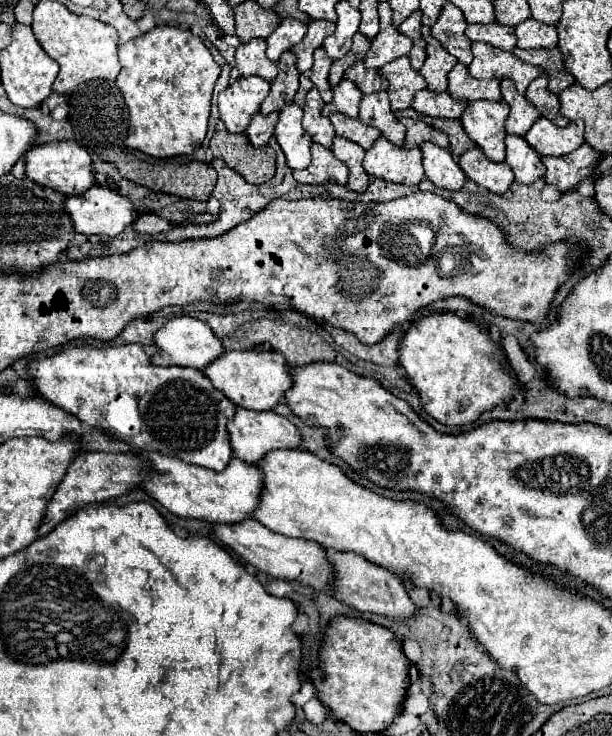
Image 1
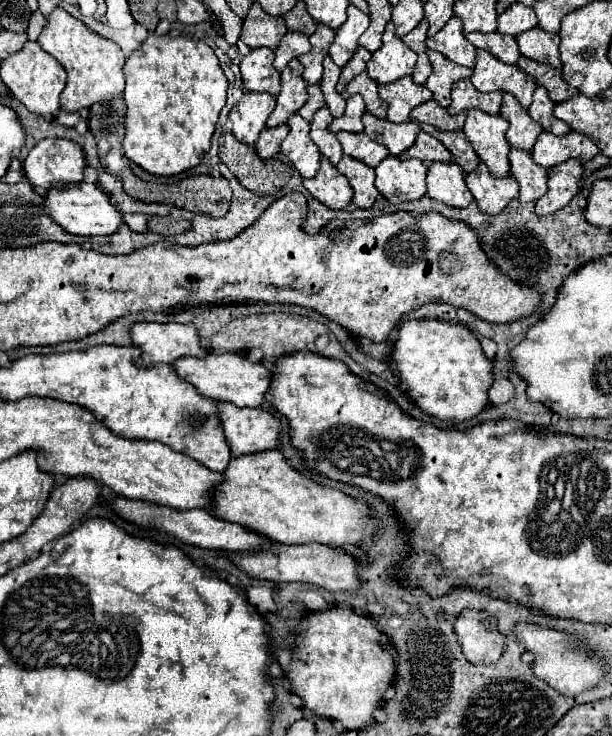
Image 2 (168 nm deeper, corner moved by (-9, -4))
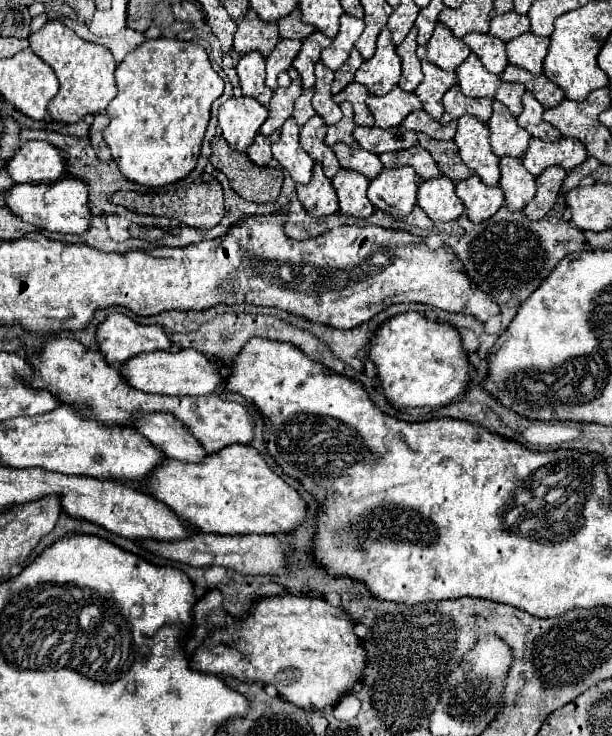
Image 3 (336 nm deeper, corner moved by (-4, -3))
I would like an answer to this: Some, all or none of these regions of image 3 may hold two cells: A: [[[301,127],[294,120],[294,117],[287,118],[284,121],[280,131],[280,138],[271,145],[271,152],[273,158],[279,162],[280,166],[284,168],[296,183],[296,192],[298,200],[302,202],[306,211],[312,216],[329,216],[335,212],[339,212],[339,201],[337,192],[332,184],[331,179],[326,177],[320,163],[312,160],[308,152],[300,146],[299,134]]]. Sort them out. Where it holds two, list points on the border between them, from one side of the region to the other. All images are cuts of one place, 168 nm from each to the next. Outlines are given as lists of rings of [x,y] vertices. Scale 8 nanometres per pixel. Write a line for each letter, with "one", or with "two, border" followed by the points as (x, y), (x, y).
A: two, border (315, 162), (312, 166), (309, 180), (296, 185)

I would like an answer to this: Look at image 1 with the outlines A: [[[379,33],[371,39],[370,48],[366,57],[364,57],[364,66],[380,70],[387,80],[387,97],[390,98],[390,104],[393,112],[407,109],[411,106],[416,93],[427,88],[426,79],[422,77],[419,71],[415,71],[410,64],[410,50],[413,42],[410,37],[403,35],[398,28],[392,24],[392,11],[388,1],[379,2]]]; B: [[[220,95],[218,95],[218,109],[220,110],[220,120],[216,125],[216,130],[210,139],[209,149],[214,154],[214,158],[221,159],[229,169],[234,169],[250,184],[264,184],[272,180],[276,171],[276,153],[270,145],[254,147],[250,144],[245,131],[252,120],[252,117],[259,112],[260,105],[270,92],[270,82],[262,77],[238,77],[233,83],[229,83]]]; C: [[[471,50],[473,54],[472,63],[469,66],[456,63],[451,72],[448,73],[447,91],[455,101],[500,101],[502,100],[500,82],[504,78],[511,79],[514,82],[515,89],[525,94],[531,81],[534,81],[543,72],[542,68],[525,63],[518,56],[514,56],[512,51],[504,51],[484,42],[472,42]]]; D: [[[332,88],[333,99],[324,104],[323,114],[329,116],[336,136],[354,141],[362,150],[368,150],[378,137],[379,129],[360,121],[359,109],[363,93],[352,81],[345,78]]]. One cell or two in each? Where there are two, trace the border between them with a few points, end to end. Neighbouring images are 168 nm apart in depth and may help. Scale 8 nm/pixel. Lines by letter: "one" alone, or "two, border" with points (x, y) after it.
A: two, border (407, 56), (398, 56), (384, 64), (380, 69)
B: two, border (220, 119), (229, 132), (244, 133)
C: two, border (468, 66), (467, 70), (471, 76), (476, 78), (496, 77), (500, 80)
D: two, border (328, 115), (338, 111), (348, 116), (357, 117)

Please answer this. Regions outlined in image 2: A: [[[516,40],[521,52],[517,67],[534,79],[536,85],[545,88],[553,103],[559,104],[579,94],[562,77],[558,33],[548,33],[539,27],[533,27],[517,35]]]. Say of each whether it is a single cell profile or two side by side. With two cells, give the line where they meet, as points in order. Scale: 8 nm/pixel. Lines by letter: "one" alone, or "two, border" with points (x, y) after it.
A: two, border (521, 56), (550, 64), (561, 70)

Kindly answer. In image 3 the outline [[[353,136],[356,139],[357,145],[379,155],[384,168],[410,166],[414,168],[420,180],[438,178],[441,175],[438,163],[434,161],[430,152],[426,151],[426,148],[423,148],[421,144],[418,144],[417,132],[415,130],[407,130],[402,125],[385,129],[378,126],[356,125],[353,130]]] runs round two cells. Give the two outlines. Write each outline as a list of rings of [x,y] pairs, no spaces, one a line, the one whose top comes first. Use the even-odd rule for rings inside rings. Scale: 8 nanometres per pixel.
[[[402,125],[392,128],[380,128],[378,126],[354,127],[353,136],[357,145],[369,152],[382,155],[386,152],[406,150],[418,143],[417,132],[407,130]]]
[[[416,144],[406,150],[386,152],[379,155],[384,168],[396,168],[400,166],[410,166],[414,168],[420,180],[429,180],[429,178],[438,178],[441,173],[438,163],[426,151],[421,144]]]

